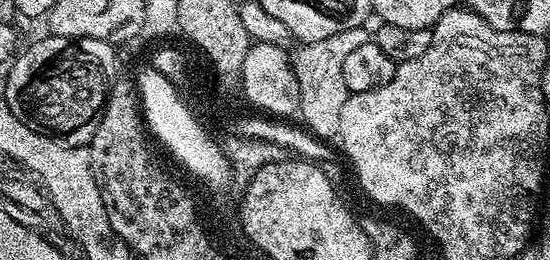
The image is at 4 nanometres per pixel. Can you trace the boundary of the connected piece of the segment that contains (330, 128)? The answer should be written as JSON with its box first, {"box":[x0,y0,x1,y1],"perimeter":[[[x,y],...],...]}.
{"box":[292,26,372,141],"perimeter":[[[365,26],[344,29],[344,33],[332,33],[324,41],[302,43],[299,51],[292,55],[296,81],[299,83],[298,111],[307,128],[323,141],[337,140],[340,136],[340,113],[344,113],[347,97],[344,85],[344,61],[352,49],[371,42],[372,35]]]}

